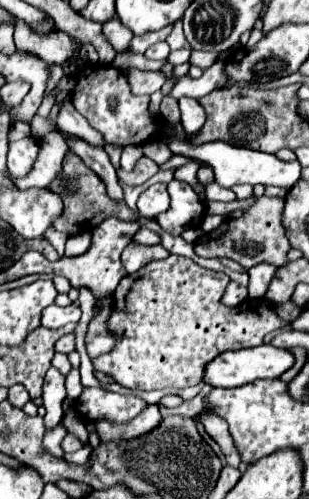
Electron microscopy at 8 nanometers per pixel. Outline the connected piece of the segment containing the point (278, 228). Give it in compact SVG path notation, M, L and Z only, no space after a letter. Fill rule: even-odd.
M259 197L245 213L237 219L225 219L217 229L199 237L195 241L195 253L199 257L229 257L251 269L257 263L271 263L275 267L287 265L289 241L285 237L285 227L281 225L283 199L279 197ZM249 225L249 229L247 229Z

